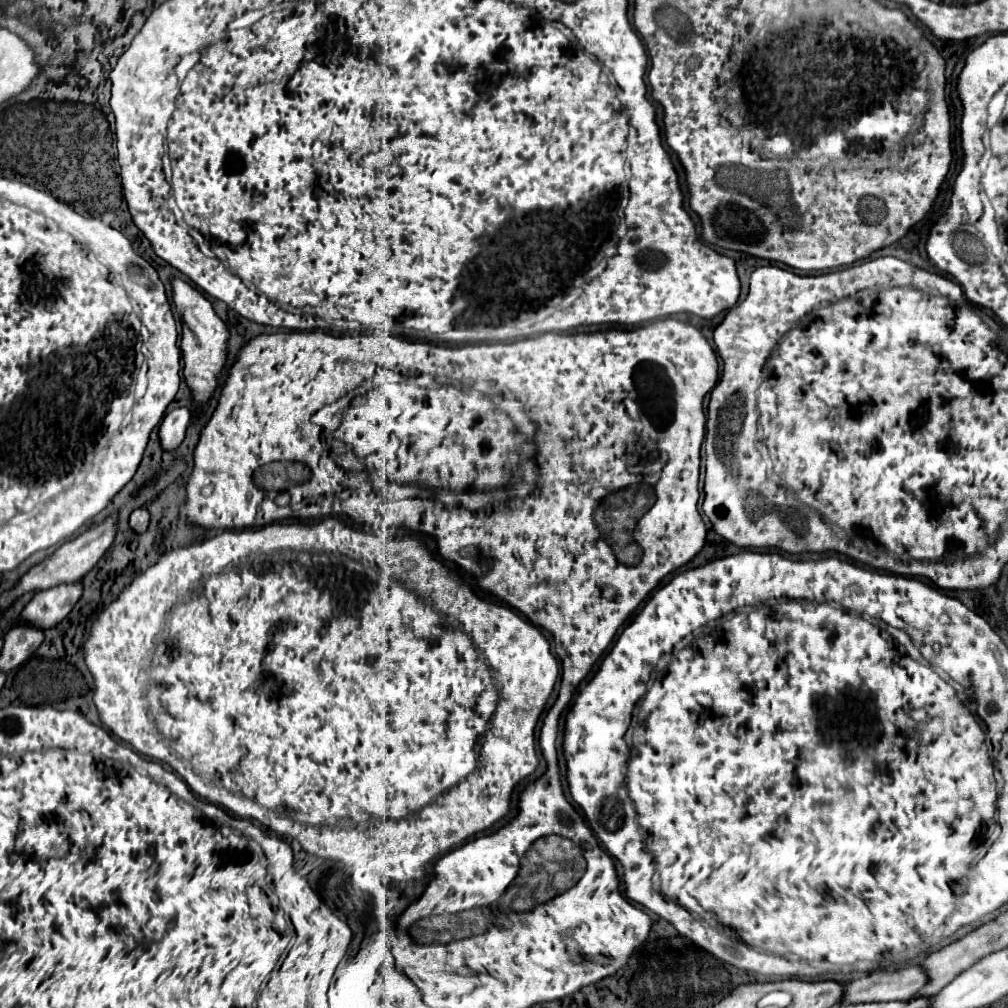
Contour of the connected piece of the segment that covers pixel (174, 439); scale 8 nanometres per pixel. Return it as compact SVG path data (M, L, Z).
M178 406L176 410L168 412L164 416L164 422L160 424L160 444L164 450L174 450L186 434L186 428L190 424L190 406Z

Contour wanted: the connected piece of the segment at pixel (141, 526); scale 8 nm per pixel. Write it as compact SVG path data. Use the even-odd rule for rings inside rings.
M138 508L138 510L132 512L132 516L130 516L130 526L132 526L134 532L138 532L138 534L146 532L148 524L150 524L150 514L148 514L148 510Z

